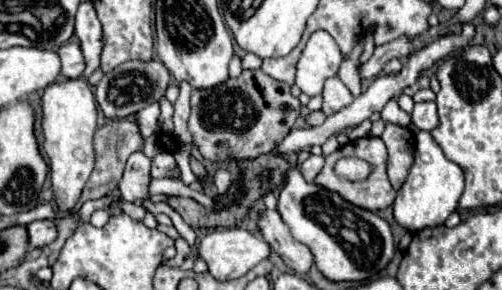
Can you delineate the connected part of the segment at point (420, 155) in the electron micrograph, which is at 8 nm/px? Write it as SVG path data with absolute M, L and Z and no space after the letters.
M419 132L415 136L415 142L415 162L393 204L395 222L407 232L421 232L425 228L441 226L447 216L457 210L459 198L463 194L463 170L455 162L445 158L441 146L433 140L433 136L429 132Z

